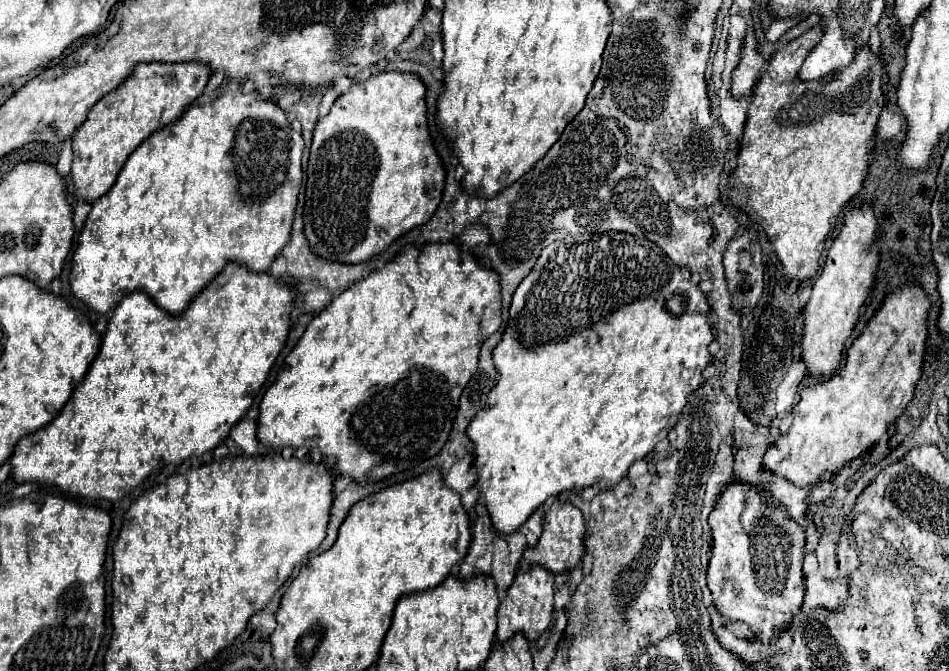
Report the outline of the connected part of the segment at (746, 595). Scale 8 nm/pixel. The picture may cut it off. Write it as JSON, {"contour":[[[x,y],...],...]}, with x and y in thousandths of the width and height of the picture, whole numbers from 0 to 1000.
{"contour":[[[769,718],[759,730],[752,745],[752,763],[746,769],[746,781],[752,799],[750,832],[746,841],[746,873],[754,906],[771,927],[782,924],[790,930],[795,948],[801,948],[805,957],[816,957],[845,906],[845,829],[849,790],[832,772],[826,754],[813,748],[813,739],[807,730],[782,718]]]}

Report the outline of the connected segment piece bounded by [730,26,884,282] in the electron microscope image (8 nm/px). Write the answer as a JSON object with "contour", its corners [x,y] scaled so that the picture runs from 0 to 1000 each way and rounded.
{"contour":[[[856,39],[845,54],[820,72],[803,107],[801,122],[795,131],[795,149],[788,161],[788,182],[769,286],[769,298],[788,316],[795,331],[803,334],[807,346],[818,346],[813,364],[826,396],[826,411],[830,417],[845,420],[856,414],[864,399],[864,382],[870,349],[877,343],[877,325],[881,325],[889,304],[908,280],[915,253],[917,212],[921,209],[921,191],[927,176],[927,164],[932,161],[932,92],[915,69],[906,72],[898,95],[883,104],[883,110],[851,122],[841,116],[849,83],[864,57],[866,39]]]}

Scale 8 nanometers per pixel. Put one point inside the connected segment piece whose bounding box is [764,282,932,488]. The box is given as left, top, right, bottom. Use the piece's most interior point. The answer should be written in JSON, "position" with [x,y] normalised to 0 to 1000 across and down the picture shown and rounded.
{"position":[881,626]}

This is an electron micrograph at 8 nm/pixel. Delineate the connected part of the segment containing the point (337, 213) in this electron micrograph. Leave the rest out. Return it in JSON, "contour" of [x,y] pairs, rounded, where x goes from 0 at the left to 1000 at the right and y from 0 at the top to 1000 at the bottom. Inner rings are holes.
{"contour":[[[409,104],[409,107],[398,107],[392,110],[388,119],[379,125],[371,125],[356,149],[350,155],[348,167],[335,179],[333,194],[331,194],[331,212],[327,221],[327,238],[325,238],[325,271],[322,271],[322,307],[320,307],[320,349],[325,352],[329,376],[341,385],[352,385],[362,393],[381,393],[390,387],[394,379],[403,376],[407,367],[411,367],[421,349],[428,343],[434,343],[436,337],[443,337],[455,325],[459,316],[464,298],[466,298],[466,283],[468,283],[468,268],[470,268],[470,253],[466,247],[466,238],[457,221],[453,194],[451,194],[451,176],[449,176],[449,125],[440,110],[434,107],[419,107],[419,104]]]}

